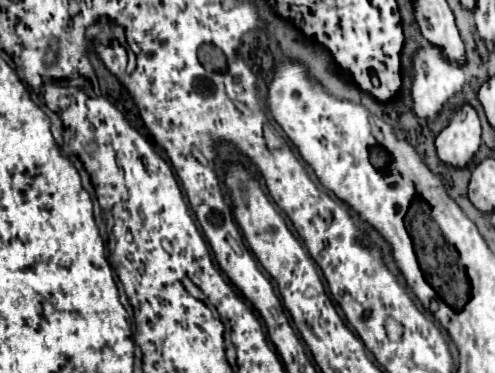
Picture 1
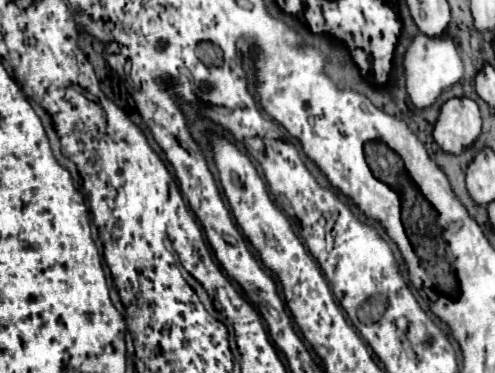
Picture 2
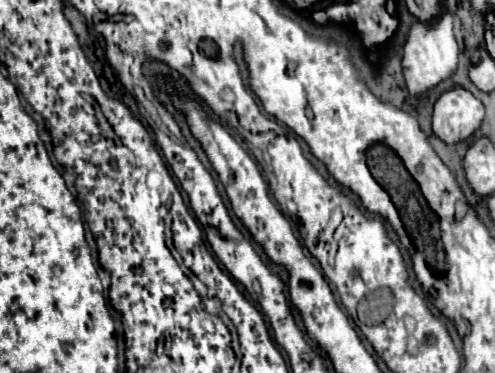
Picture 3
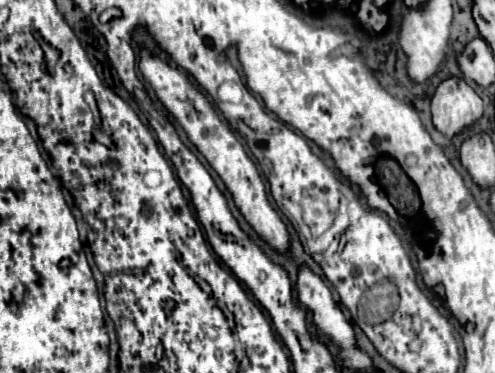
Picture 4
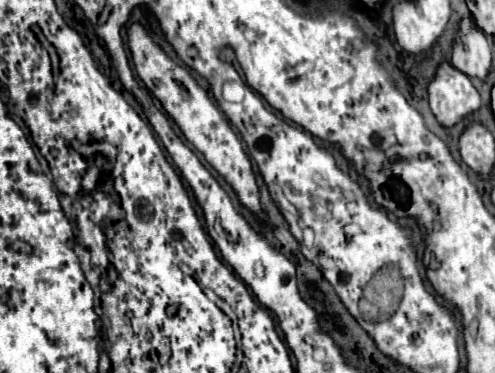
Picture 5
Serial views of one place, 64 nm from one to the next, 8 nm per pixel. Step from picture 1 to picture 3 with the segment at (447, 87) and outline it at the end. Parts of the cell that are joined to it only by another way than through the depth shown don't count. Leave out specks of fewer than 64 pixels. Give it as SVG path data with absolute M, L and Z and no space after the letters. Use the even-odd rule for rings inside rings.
M444 12L444 20L440 20L440 24L426 26L426 24L414 22L410 28L408 40L404 44L404 58L402 58L408 92L420 98L428 94L430 90L434 90L440 82L452 78L458 70L458 56L460 56L460 50L452 34L452 14L450 12Z

